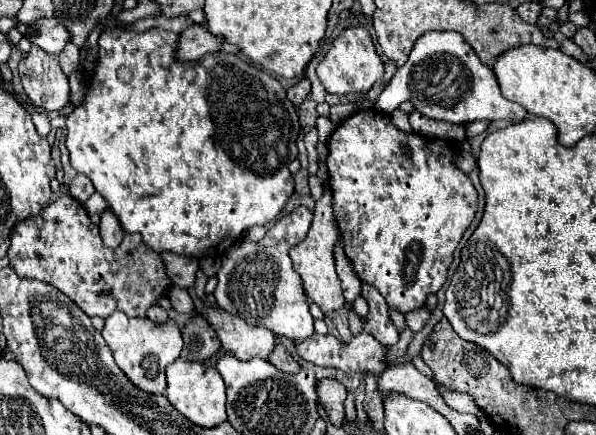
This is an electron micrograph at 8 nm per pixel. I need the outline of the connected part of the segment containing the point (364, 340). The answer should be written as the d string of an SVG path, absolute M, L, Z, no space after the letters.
M359 332L353 336L353 340L349 344L341 344L335 336L331 334L313 334L309 336L307 340L303 342L293 342L293 348L295 348L295 354L299 358L303 358L305 362L311 362L311 364L317 364L317 366L333 366L333 368L341 368L345 370L347 374L355 374L355 372L371 372L371 374L379 374L381 370L385 370L385 354L387 354L387 348L381 346L369 332Z

